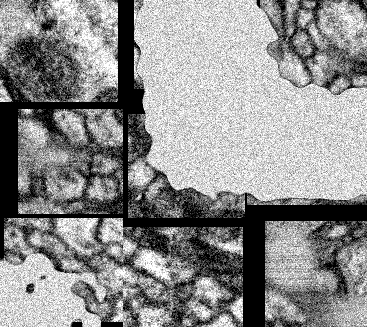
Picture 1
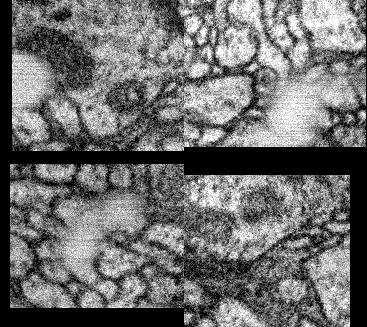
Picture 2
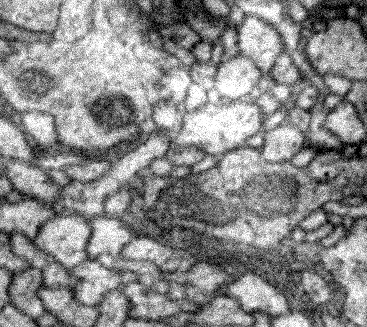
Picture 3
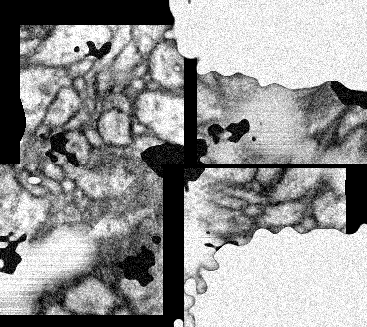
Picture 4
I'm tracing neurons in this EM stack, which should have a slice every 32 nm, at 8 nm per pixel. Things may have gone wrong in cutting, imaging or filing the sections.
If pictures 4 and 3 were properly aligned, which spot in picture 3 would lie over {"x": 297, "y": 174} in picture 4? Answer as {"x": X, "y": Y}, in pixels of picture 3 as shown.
{"x": 7, "y": 135}

